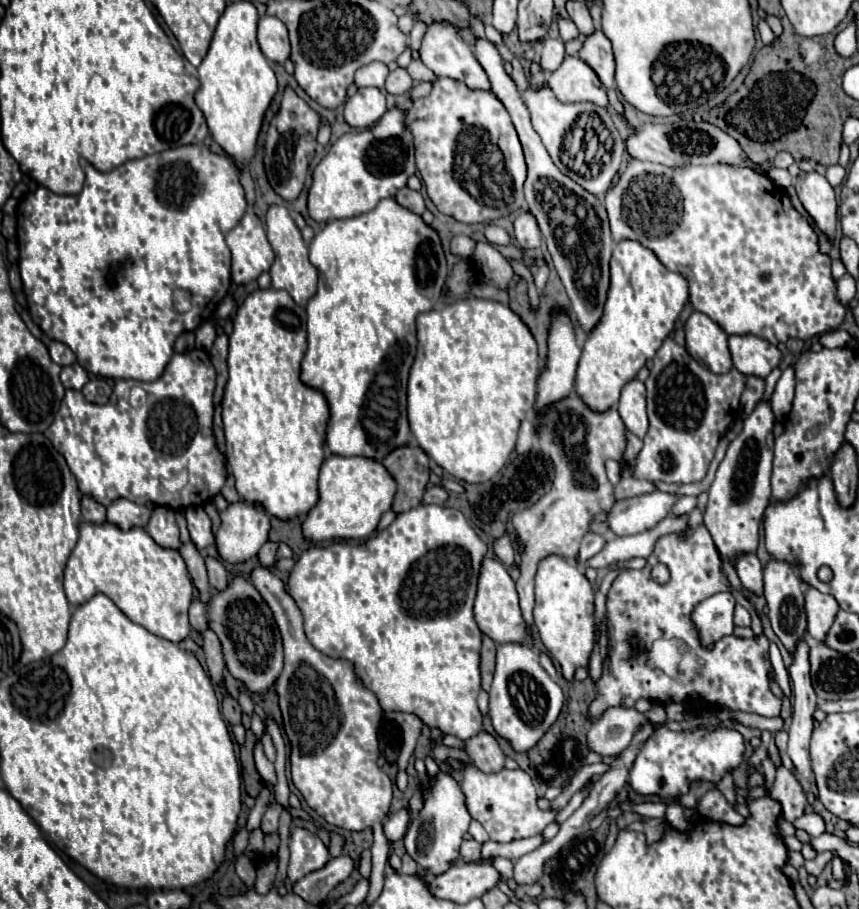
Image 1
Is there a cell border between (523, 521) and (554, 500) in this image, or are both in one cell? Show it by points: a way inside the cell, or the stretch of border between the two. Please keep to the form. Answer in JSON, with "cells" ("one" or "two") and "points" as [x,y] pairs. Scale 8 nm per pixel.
{"cells":"one","points":[[538,509]]}

